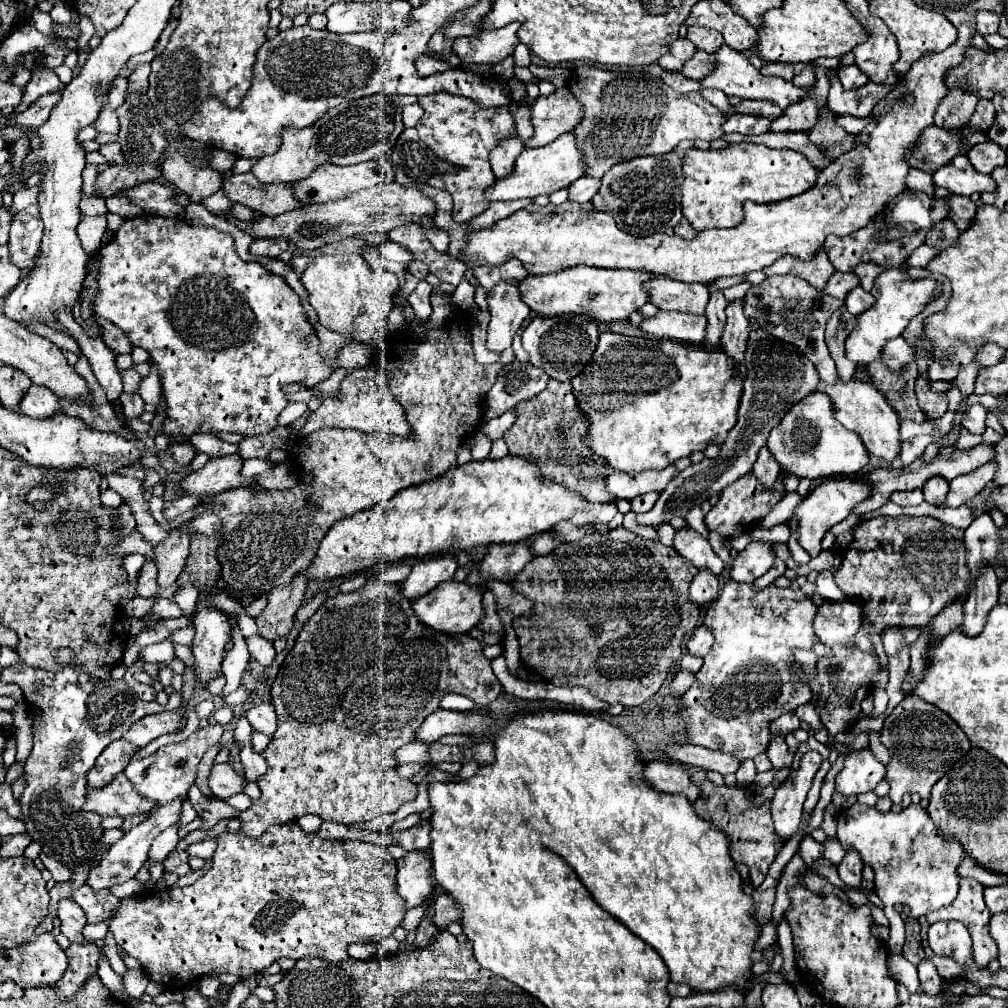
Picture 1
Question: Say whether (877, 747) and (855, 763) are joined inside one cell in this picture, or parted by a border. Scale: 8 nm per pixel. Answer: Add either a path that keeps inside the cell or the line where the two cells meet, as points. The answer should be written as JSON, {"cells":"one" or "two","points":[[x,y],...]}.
{"cells":"two","points":[[869,745],[875,757],[877,757],[877,759],[879,759],[881,763],[886,765]]}

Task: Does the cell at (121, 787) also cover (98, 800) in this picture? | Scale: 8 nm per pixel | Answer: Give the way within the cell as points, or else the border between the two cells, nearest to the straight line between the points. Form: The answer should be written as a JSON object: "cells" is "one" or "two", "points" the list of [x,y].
{"cells":"one","points":[[109,792]]}

